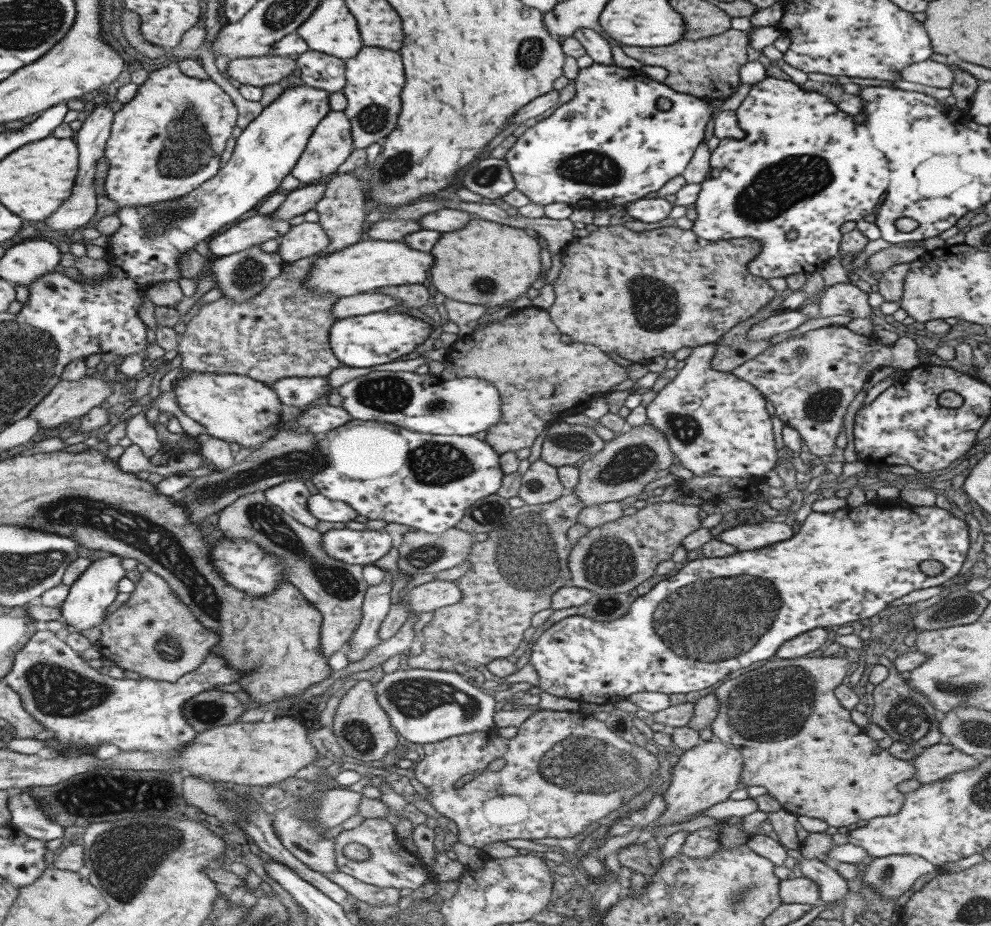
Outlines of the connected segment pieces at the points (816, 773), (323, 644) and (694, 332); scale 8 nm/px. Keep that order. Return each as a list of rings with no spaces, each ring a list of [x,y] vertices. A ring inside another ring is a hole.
[[[799,657],[792,659],[765,660],[757,668],[749,670],[733,680],[725,680],[715,688],[715,698],[718,700],[718,713],[710,724],[712,736],[716,740],[721,740],[725,744],[732,744],[738,748],[742,758],[742,770],[740,773],[740,783],[745,788],[748,786],[763,786],[769,794],[777,800],[782,809],[789,814],[796,816],[808,816],[809,818],[819,818],[824,820],[829,827],[839,828],[839,826],[849,826],[849,824],[860,824],[866,820],[887,815],[894,815],[899,812],[903,804],[904,794],[897,791],[895,786],[905,780],[915,780],[915,768],[909,762],[899,760],[891,756],[886,749],[881,749],[875,753],[877,740],[869,738],[862,732],[862,728],[853,724],[850,719],[850,711],[843,708],[837,697],[834,695],[834,688],[841,684],[841,680],[847,674],[849,662],[843,658],[833,657]]]
[[[261,491],[235,499],[217,513],[217,528],[229,540],[256,542],[265,554],[275,556],[283,568],[286,578],[303,598],[311,603],[322,616],[319,630],[321,652],[328,658],[347,644],[357,631],[362,615],[362,598],[368,587],[361,577],[361,565],[345,564],[327,555],[320,546],[321,534],[315,529],[299,524],[273,504],[267,503]]]
[[[622,224],[600,226],[583,238],[573,238],[559,253],[561,268],[557,278],[552,282],[554,301],[546,311],[560,334],[567,334],[573,342],[593,345],[603,352],[616,352],[621,358],[635,363],[660,357],[663,352],[675,352],[685,347],[693,349],[699,345],[717,342],[730,328],[754,315],[777,295],[765,279],[747,272],[746,264],[753,260],[761,247],[759,241],[749,238],[705,240],[695,236],[691,229],[684,230],[675,225],[642,232],[633,232]]]

